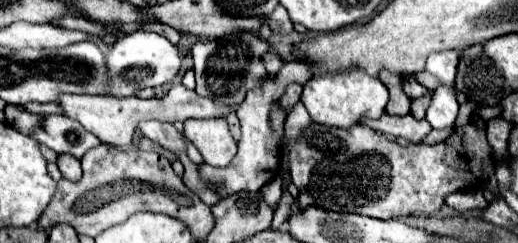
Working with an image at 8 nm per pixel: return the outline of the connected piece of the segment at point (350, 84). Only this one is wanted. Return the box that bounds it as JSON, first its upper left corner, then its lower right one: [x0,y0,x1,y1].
[302,67,388,129]

